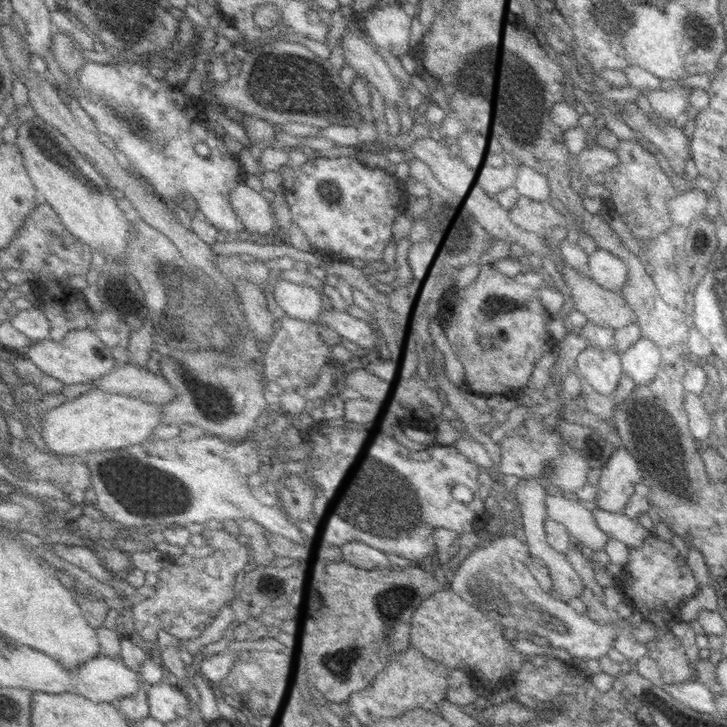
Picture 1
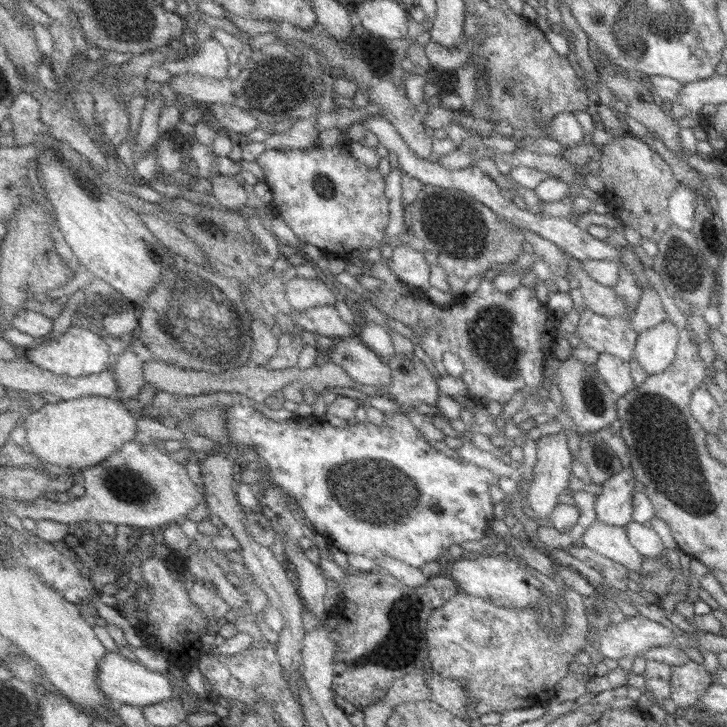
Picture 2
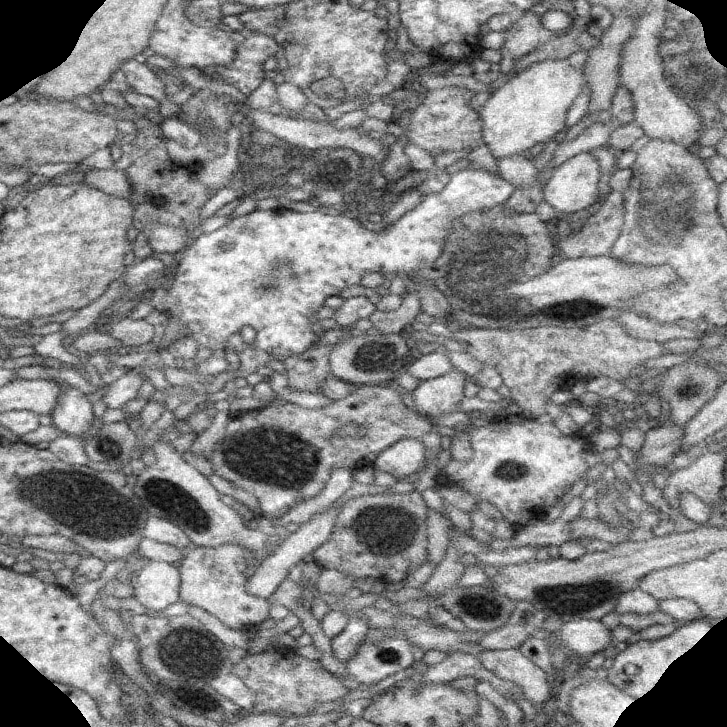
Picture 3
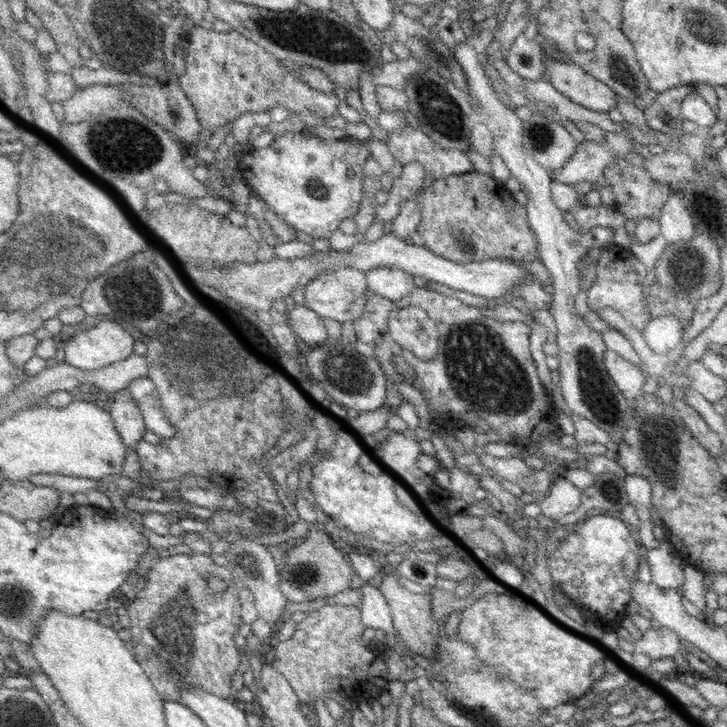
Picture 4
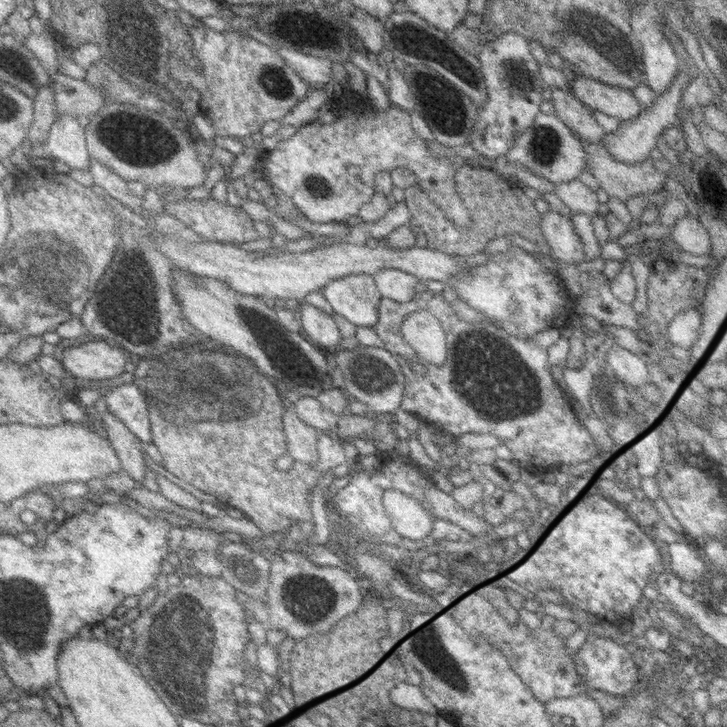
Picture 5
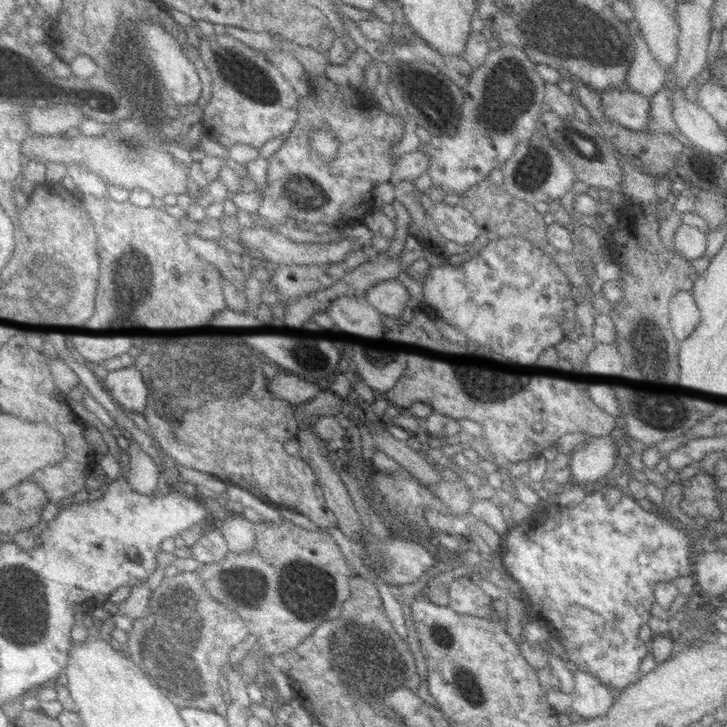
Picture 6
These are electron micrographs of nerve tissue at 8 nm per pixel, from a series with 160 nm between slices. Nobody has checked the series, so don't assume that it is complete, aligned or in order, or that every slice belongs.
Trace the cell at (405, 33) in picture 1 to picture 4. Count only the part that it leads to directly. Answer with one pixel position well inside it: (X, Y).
(377, 9)

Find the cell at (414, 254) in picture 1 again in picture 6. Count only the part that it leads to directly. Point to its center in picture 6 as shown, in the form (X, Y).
(391, 299)

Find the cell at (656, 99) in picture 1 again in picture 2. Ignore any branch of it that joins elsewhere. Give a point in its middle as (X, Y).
(716, 91)

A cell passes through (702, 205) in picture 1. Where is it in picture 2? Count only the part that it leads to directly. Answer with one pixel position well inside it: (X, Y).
(681, 206)

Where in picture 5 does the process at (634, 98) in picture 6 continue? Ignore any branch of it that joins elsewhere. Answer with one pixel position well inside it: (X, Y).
(619, 104)

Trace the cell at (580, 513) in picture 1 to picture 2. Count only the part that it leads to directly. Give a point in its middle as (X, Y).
(611, 542)

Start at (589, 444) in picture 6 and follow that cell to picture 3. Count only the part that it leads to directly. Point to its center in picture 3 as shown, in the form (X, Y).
(126, 388)

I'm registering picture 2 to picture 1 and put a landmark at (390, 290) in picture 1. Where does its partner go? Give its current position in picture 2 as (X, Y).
(381, 287)

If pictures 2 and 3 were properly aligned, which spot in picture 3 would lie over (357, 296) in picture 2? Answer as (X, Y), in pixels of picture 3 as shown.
(414, 409)

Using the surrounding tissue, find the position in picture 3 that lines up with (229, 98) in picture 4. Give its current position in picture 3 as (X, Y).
(641, 478)

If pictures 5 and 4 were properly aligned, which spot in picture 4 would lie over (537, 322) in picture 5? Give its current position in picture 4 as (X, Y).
(528, 321)

